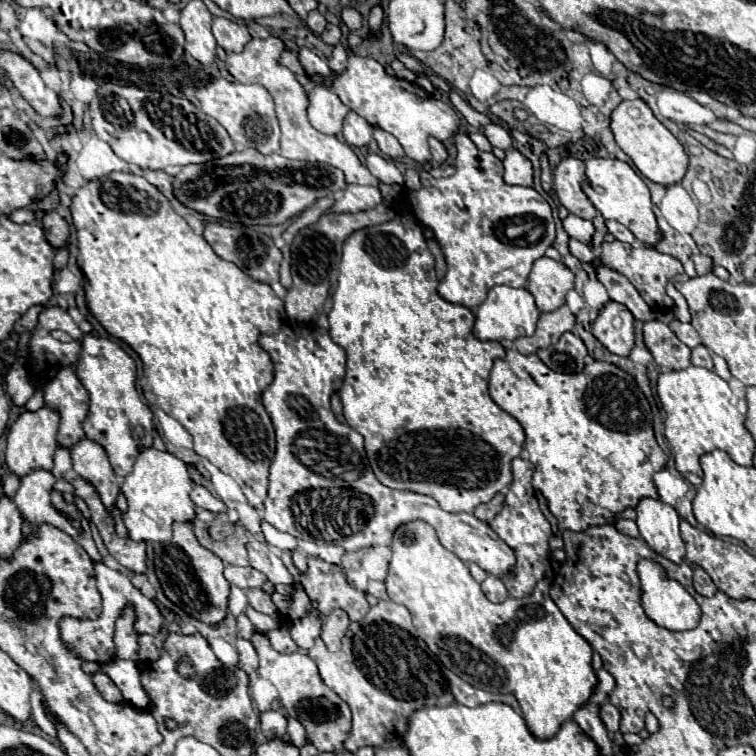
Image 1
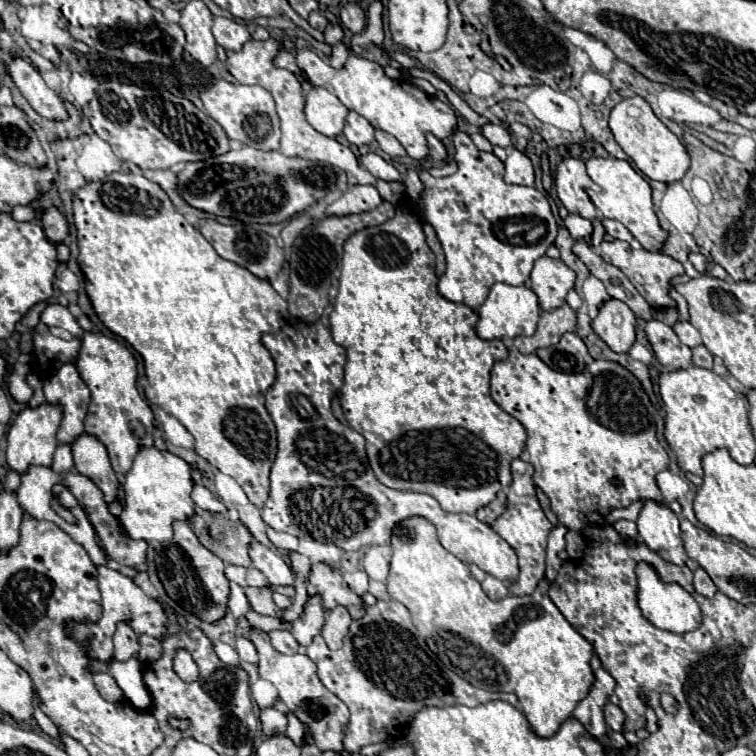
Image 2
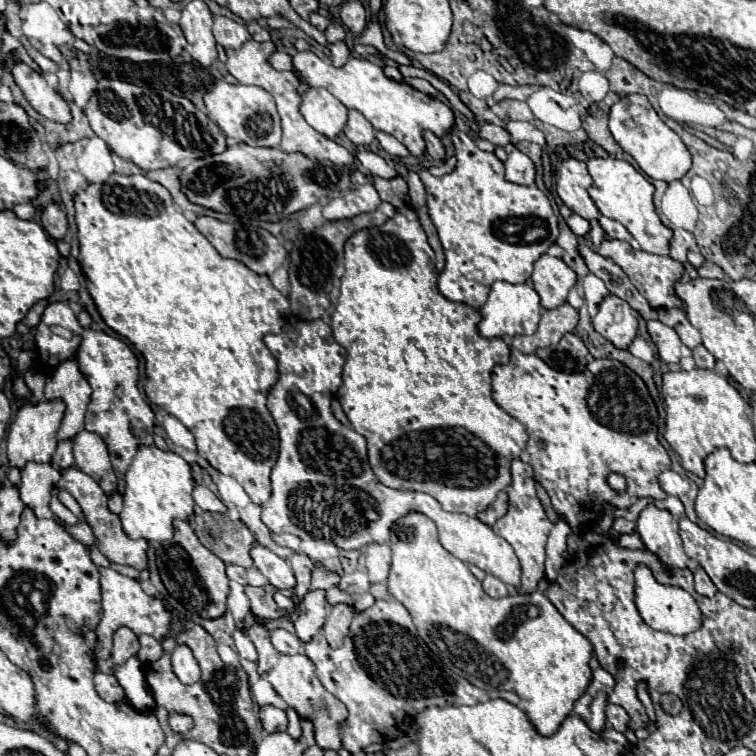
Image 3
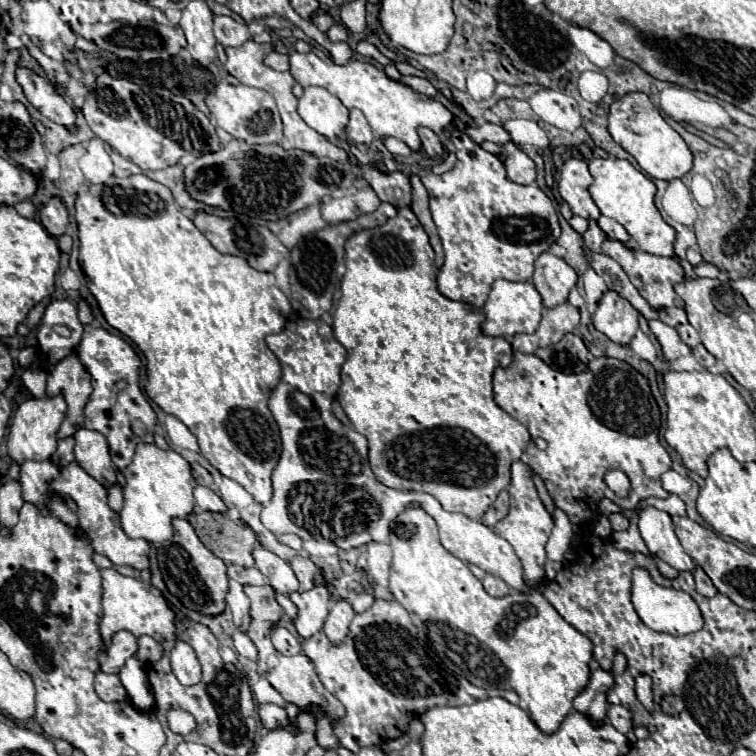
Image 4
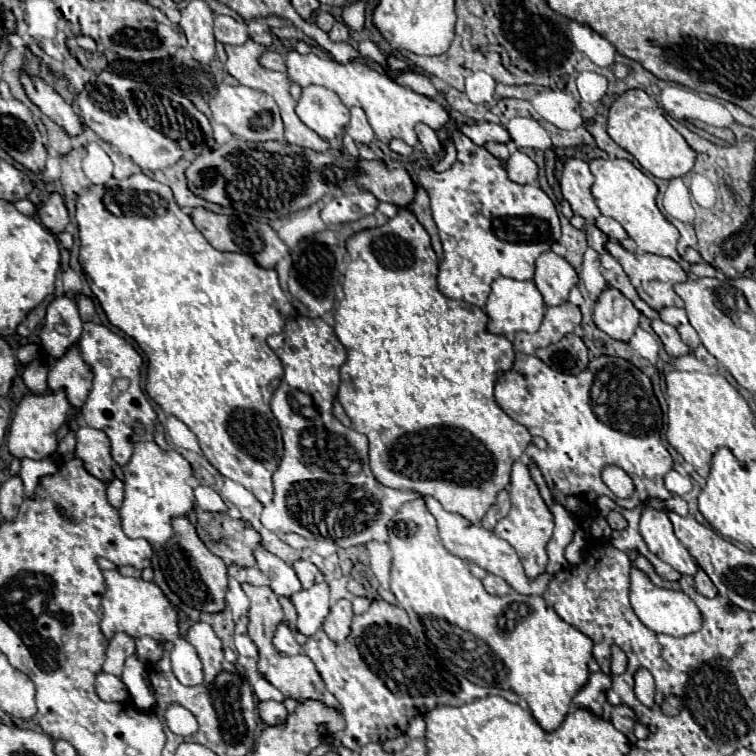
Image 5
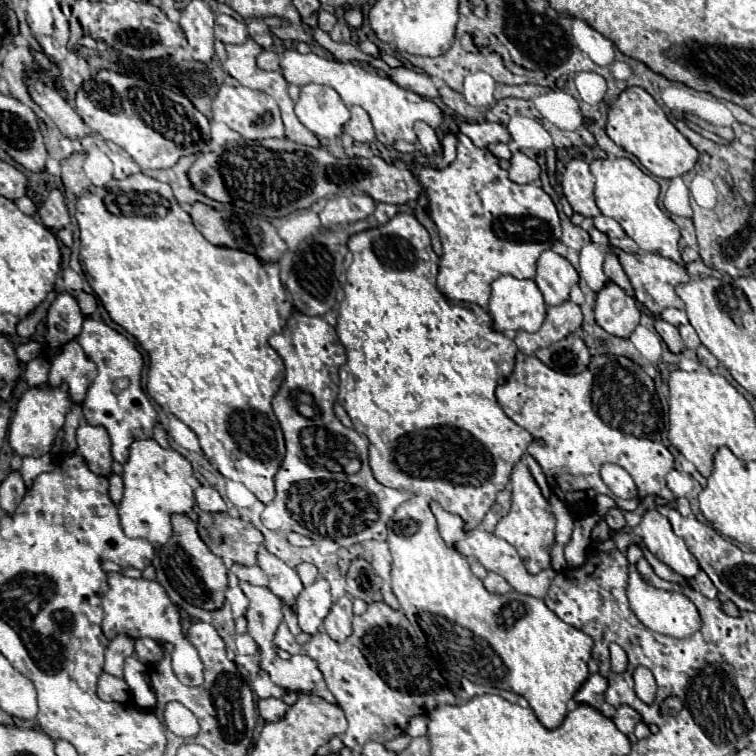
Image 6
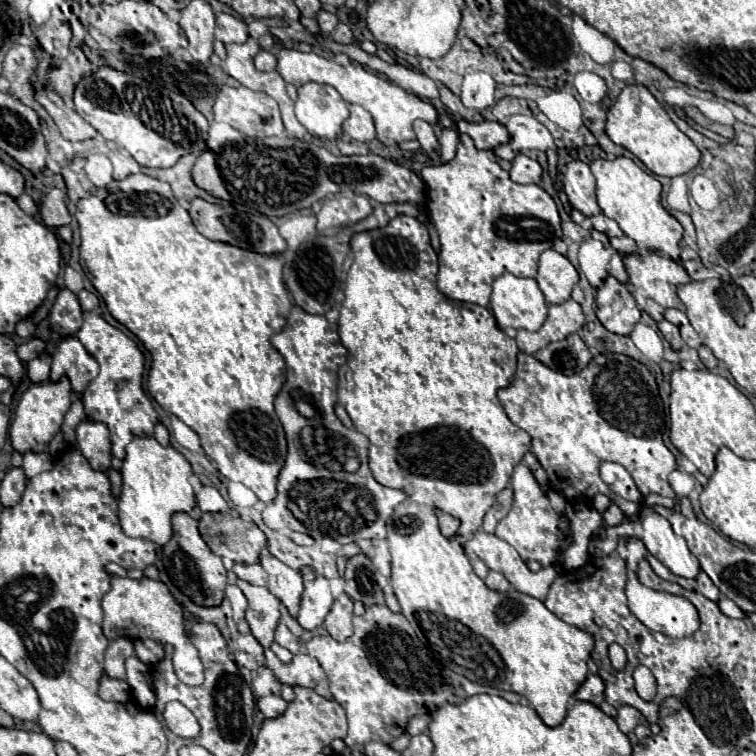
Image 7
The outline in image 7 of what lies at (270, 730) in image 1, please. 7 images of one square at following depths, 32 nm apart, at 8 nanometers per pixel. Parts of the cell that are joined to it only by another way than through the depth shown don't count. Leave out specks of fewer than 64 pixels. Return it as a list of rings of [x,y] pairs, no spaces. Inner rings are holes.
[[[266,696],[266,698],[258,698],[258,710],[264,714],[264,718],[276,718],[286,710],[286,702],[282,700],[282,696]]]

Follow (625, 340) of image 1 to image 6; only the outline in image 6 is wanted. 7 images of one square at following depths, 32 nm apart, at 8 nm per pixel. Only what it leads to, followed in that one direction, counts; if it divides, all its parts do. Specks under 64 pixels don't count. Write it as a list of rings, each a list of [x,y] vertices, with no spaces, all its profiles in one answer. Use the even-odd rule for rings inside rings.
[[[608,282],[596,296],[594,318],[600,328],[618,338],[630,338],[640,320],[640,310],[622,288]]]

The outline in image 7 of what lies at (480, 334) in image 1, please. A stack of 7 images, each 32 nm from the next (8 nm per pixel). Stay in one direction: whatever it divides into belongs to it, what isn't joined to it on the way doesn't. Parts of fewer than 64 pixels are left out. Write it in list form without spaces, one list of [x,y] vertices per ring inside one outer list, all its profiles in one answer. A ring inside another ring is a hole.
[[[502,274],[492,284],[492,296],[490,296],[490,310],[496,318],[496,324],[500,330],[528,330],[536,332],[546,320],[548,304],[544,300],[542,290],[538,288],[534,278],[518,278],[514,274]]]

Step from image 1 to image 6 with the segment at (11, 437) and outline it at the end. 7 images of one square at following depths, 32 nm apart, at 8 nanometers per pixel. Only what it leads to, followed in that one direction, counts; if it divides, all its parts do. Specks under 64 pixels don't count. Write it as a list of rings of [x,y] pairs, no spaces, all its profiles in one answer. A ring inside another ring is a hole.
[[[60,386],[60,388],[30,388],[28,392],[24,392],[24,396],[20,398],[10,430],[8,430],[8,442],[10,448],[14,450],[14,454],[18,456],[44,456],[52,450],[54,446],[54,438],[58,434],[58,430],[64,426],[64,418],[68,414],[68,410],[72,408],[70,396],[68,396],[68,388]]]

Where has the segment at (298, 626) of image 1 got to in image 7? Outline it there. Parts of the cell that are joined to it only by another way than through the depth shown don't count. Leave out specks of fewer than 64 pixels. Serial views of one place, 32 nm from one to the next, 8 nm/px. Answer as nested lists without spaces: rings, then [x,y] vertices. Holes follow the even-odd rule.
[[[318,576],[316,580],[306,584],[306,588],[304,588],[302,596],[300,596],[298,624],[304,630],[314,630],[314,628],[322,626],[330,606],[332,606],[330,582],[324,576]]]

